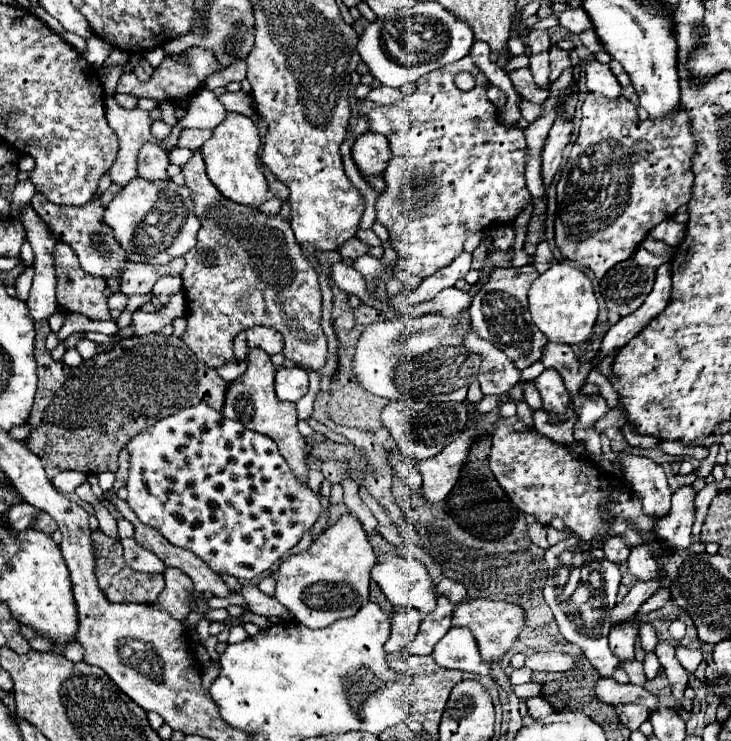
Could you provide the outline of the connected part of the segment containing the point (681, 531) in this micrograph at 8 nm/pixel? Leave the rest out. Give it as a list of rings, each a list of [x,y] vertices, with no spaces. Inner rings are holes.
[[[685,484],[673,492],[671,512],[657,520],[655,534],[671,548],[687,548],[691,544],[691,526],[695,522],[695,488]]]

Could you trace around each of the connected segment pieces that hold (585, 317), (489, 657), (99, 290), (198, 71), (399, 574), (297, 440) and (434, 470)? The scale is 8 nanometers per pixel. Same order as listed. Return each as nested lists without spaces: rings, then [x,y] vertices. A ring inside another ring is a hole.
[[[553,264],[529,288],[529,312],[535,326],[547,336],[549,342],[579,344],[589,338],[597,320],[597,298],[591,280],[577,268],[567,264]]]
[[[467,598],[455,604],[451,616],[451,626],[463,626],[473,632],[479,646],[479,654],[485,664],[493,664],[495,660],[503,658],[503,654],[507,654],[507,650],[519,638],[525,622],[527,622],[527,614],[523,612],[521,606],[499,602],[499,600],[485,600],[485,598]]]
[[[67,244],[55,246],[57,270],[57,302],[69,312],[81,312],[93,320],[111,320],[107,298],[103,294],[105,280],[81,270],[75,252]]]
[[[191,48],[183,52],[185,60],[177,60],[175,56],[167,56],[159,68],[155,68],[151,80],[141,82],[133,72],[123,72],[123,76],[119,78],[117,84],[117,92],[119,94],[129,94],[129,96],[137,96],[137,98],[153,98],[157,102],[187,102],[191,100],[199,90],[203,90],[205,80],[219,72],[219,62],[215,62],[215,52],[207,52],[207,48]]]
[[[377,530],[371,534],[371,546],[377,554],[377,564],[371,568],[371,580],[375,580],[383,594],[387,596],[387,600],[393,604],[393,606],[399,606],[399,608],[417,608],[425,614],[429,614],[433,608],[435,608],[435,600],[437,600],[437,592],[435,592],[435,584],[429,580],[427,576],[427,570],[425,566],[419,562],[419,560],[413,560],[413,558],[405,558],[401,554],[397,554],[393,548],[391,542],[387,542]]]
[[[251,348],[247,354],[247,370],[227,386],[225,404],[223,404],[221,414],[227,416],[229,420],[241,422],[249,430],[255,430],[259,434],[273,438],[277,442],[283,458],[287,460],[287,464],[295,472],[295,476],[299,480],[307,480],[307,462],[305,462],[307,450],[305,450],[305,438],[297,430],[295,404],[281,402],[275,396],[273,378],[275,378],[275,366],[273,366],[271,358],[267,356],[267,352],[263,352],[259,348]]]
[[[497,408],[491,410],[491,412],[487,412],[487,414],[483,414],[483,416],[477,416],[475,420],[471,420],[471,422],[467,424],[467,430],[465,430],[457,440],[453,440],[449,446],[443,448],[443,452],[439,452],[437,456],[427,458],[427,460],[415,460],[415,466],[417,466],[419,474],[423,476],[421,494],[423,494],[425,500],[429,500],[429,502],[441,502],[441,500],[447,498],[447,494],[451,492],[451,488],[455,486],[455,482],[457,482],[457,478],[459,478],[459,470],[461,470],[461,466],[463,466],[463,462],[465,462],[465,458],[467,458],[467,454],[469,454],[471,442],[473,442],[479,434],[491,434],[491,432],[493,432],[493,422],[495,422],[497,418],[499,418],[499,410],[497,410]]]

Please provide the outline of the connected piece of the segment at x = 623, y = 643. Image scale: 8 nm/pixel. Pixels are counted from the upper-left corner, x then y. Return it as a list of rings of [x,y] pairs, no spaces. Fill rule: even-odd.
[[[633,620],[611,628],[611,632],[609,632],[611,652],[615,652],[615,656],[619,656],[621,664],[623,664],[623,660],[633,660],[635,636],[637,636],[637,624]]]

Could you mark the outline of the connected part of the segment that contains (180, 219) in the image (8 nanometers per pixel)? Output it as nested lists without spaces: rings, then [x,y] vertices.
[[[137,176],[123,188],[107,206],[103,214],[103,222],[113,228],[115,238],[121,242],[121,246],[127,250],[127,256],[133,262],[151,262],[151,264],[165,264],[173,256],[183,256],[193,248],[197,242],[197,230],[199,230],[199,218],[195,216],[195,202],[191,200],[191,190],[183,184],[175,184],[171,178],[169,180],[143,180]]]

